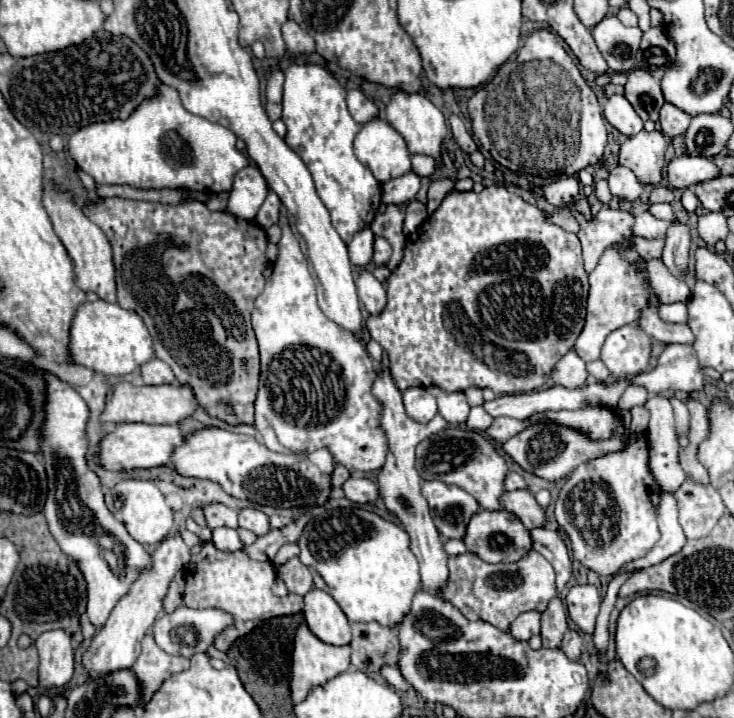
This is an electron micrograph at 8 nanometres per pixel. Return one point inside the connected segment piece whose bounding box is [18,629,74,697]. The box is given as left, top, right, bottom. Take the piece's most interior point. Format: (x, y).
(55, 648)

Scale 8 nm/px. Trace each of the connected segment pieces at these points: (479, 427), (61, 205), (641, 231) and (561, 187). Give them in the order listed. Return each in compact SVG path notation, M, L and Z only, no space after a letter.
M472 407L466 419L466 427L472 431L484 431L492 423L492 417L484 411L484 407Z
M46 185L44 189L44 209L48 211L54 231L66 247L70 259L74 261L74 281L82 291L92 291L108 303L116 303L116 283L114 283L114 265L112 265L112 247L102 233L102 229L82 215L80 207L72 201L70 193L54 191Z
M644 211L640 215L636 215L636 223L634 223L634 235L644 237L644 239L666 239L666 231L668 225L678 223L676 219L664 221L664 219L656 219L652 213Z
M566 175L552 181L550 185L544 185L542 189L544 189L544 199L550 205L570 205L582 195L580 183L574 177L566 177Z

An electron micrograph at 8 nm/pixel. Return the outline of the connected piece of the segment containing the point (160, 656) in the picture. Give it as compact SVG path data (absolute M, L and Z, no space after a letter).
M148 633L142 639L142 651L140 657L136 659L136 663L132 665L142 689L144 689L144 697L142 701L148 701L152 697L152 693L162 685L164 679L168 679L174 673L180 673L184 669L188 669L190 661L186 657L176 657L170 653L164 653L154 637Z

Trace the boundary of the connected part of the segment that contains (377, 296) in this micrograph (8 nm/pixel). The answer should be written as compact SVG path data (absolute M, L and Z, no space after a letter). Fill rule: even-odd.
M362 269L360 277L356 279L356 289L358 289L358 297L368 313L380 313L384 309L386 291L384 291L382 283L368 269Z

